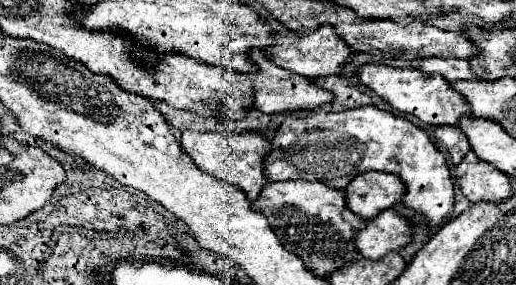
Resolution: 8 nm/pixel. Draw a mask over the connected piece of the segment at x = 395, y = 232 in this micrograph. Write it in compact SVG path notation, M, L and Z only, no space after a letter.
M386 209L366 221L366 227L356 231L352 245L366 259L380 259L390 251L398 251L410 241L410 223L394 209Z

